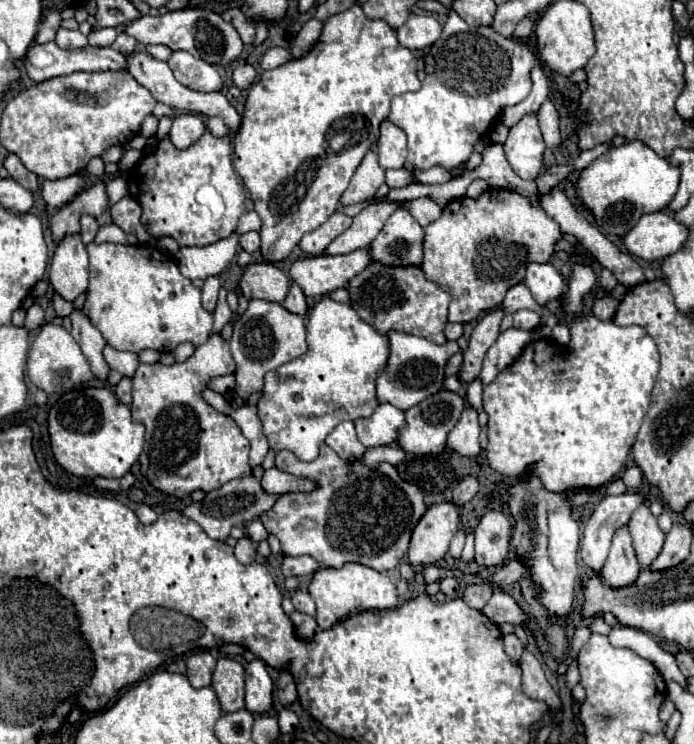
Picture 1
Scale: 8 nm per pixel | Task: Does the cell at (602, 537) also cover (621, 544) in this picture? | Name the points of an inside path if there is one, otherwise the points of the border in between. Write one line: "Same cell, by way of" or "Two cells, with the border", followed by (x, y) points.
Two cells, with the border (599, 574), (603, 569), (606, 559), (608, 558), (609, 550), (612, 544), (612, 539), (614, 538), (616, 531), (620, 529), (620, 527), (627, 526)

